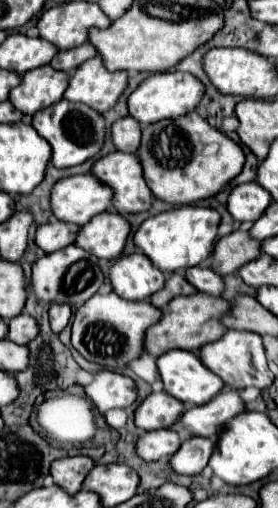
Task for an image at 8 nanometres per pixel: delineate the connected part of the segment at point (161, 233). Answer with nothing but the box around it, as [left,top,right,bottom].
[134,206,220,274]

